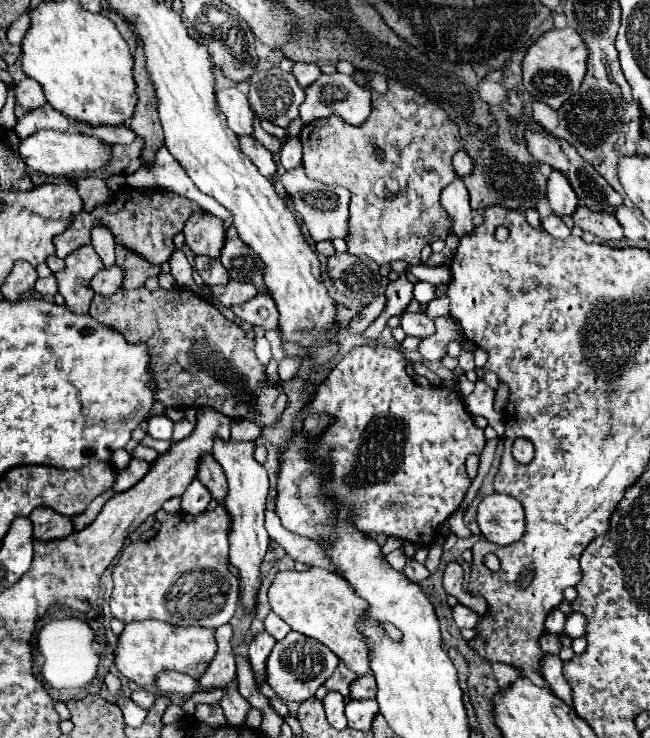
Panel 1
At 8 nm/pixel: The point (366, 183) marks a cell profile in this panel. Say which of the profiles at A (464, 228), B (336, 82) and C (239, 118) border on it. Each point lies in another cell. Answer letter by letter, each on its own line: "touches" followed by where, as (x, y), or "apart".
A: touches (442, 205)
B: touches (341, 116)
C: apart

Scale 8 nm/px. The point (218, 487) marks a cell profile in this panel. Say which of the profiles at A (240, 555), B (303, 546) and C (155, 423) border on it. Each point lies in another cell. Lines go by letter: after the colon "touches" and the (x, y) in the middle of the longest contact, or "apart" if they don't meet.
A: touches (223, 473)
B: apart
C: apart

